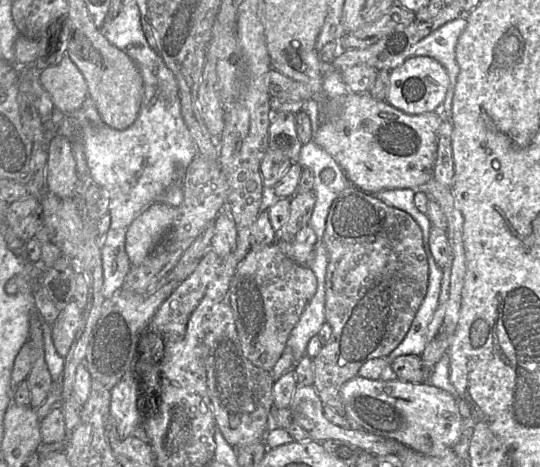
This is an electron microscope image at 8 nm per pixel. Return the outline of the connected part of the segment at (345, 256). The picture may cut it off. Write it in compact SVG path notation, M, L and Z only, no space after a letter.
M353 184L346 187L331 204L326 219L322 242L328 254L328 265L325 277L325 319L331 326L332 334L329 341L322 346L319 353L312 358L314 374L312 385L324 405L330 406L340 415L345 415L345 408L340 395L342 385L346 381L357 376L360 367L365 362L373 358L388 356L402 342L426 295L429 267L423 246L422 230L413 217L403 210L386 204L382 200L376 198L374 194L363 192Z

